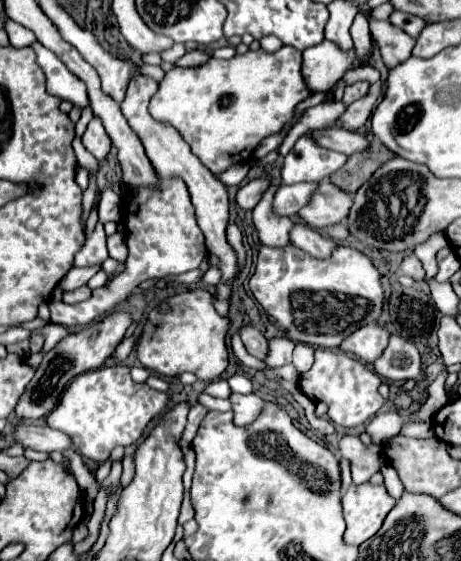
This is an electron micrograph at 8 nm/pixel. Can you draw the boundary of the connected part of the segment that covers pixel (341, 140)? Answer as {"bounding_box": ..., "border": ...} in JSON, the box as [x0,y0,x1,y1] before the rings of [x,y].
{"bounding_box":[318,129,368,153],"border":[[[322,129],[322,133],[318,133],[318,145],[340,153],[356,153],[364,151],[368,147],[368,141],[364,135],[346,129]]]}

